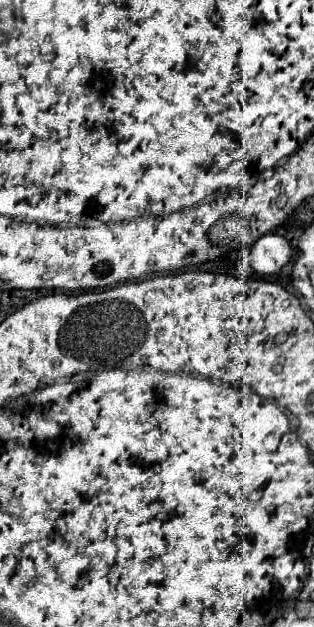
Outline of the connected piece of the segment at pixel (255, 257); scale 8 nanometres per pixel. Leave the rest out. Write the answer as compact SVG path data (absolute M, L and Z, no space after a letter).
M267 234L261 236L251 246L251 268L261 276L279 274L289 262L293 262L297 256L291 242L279 234Z

